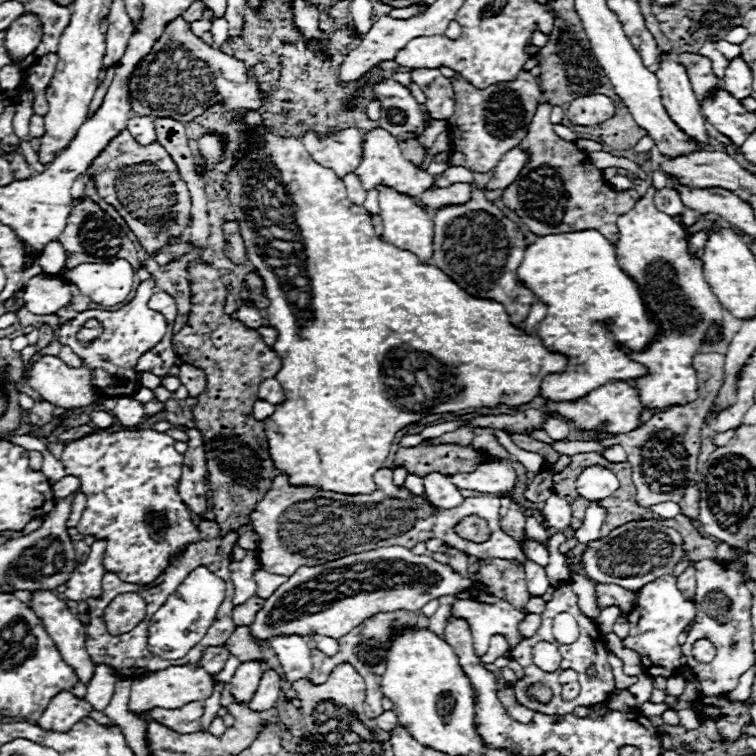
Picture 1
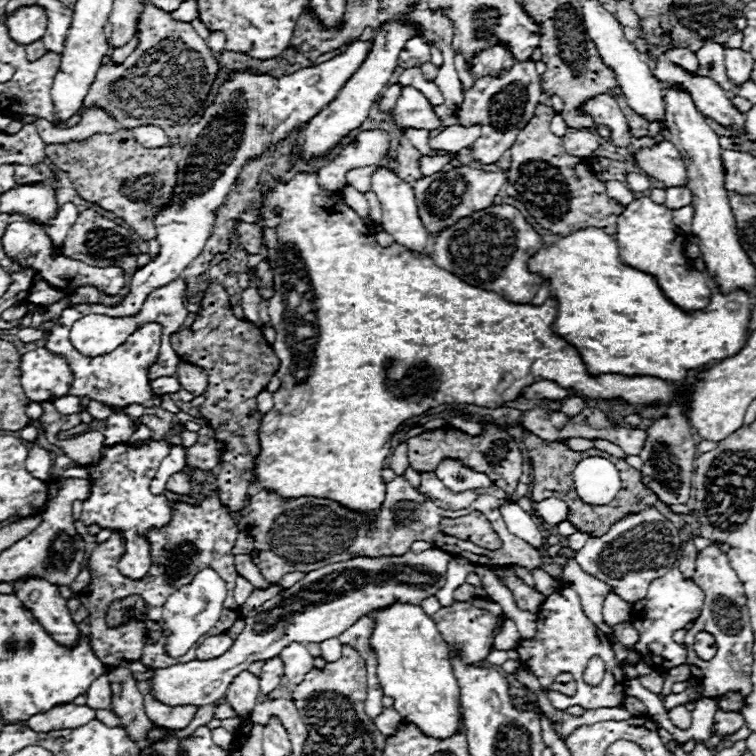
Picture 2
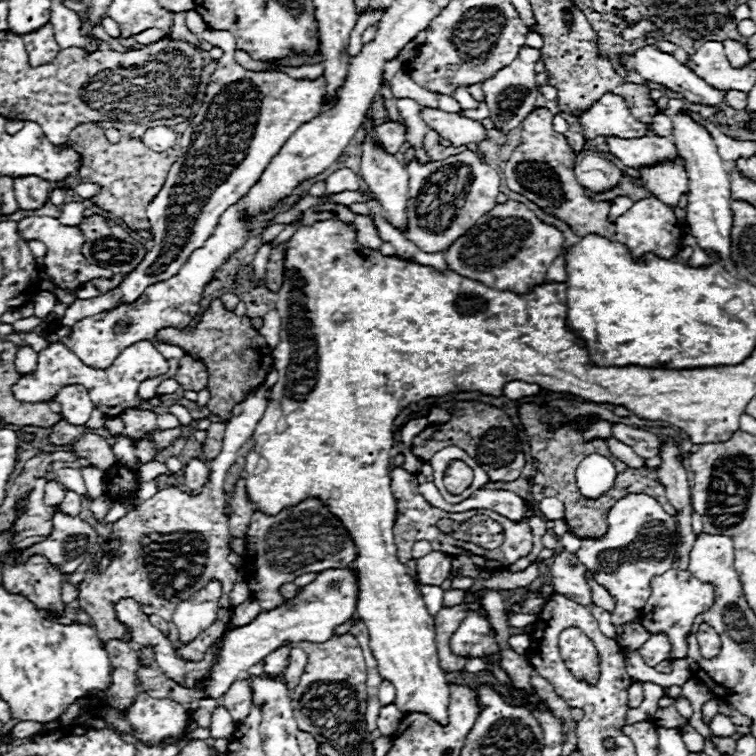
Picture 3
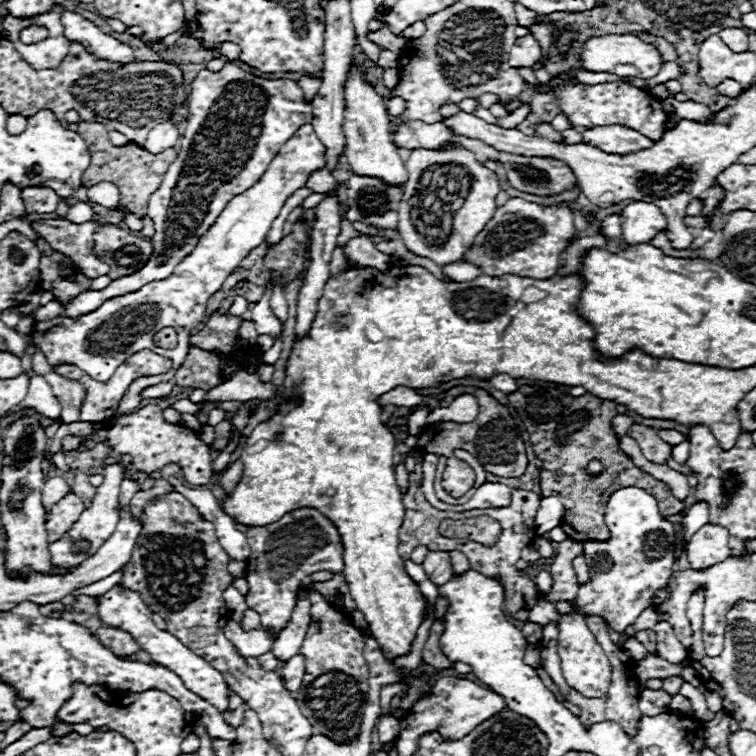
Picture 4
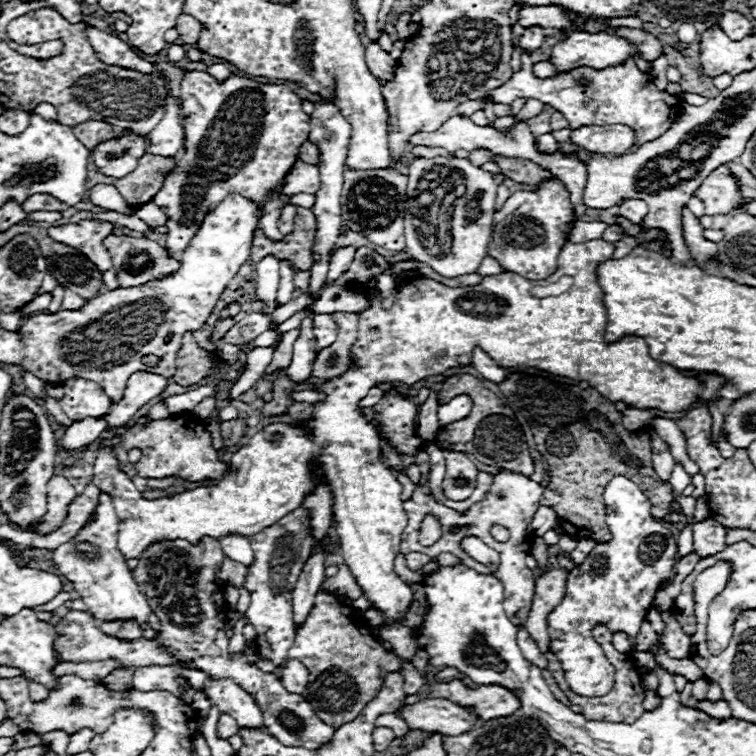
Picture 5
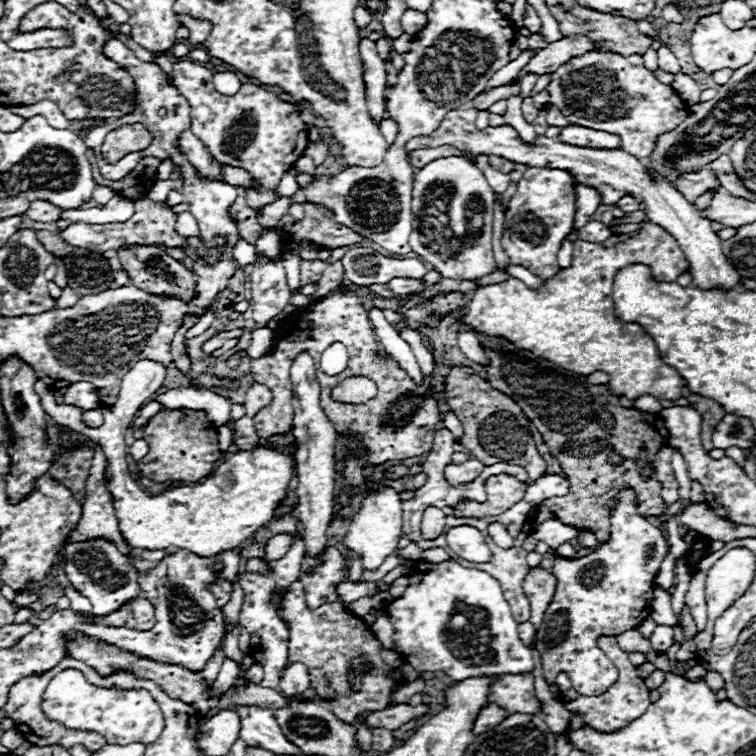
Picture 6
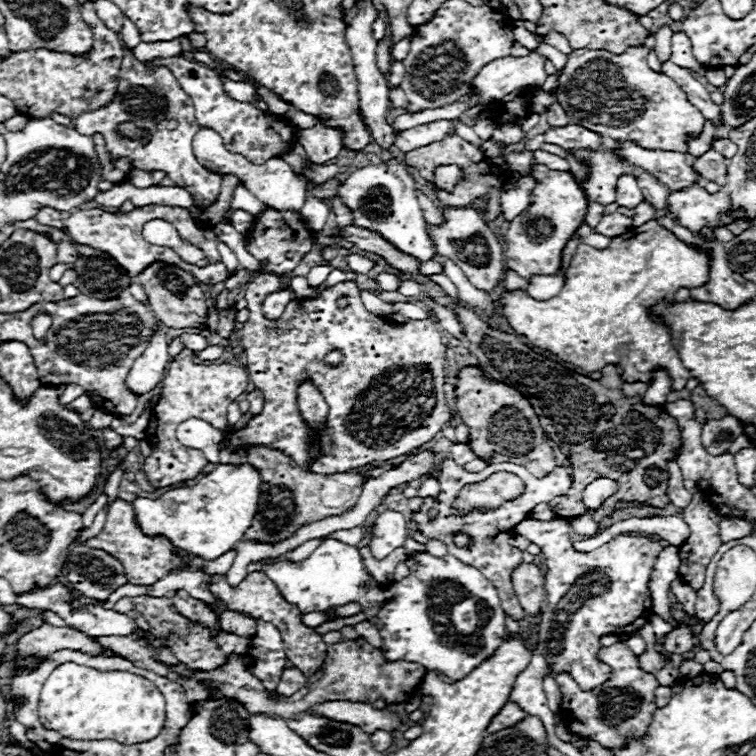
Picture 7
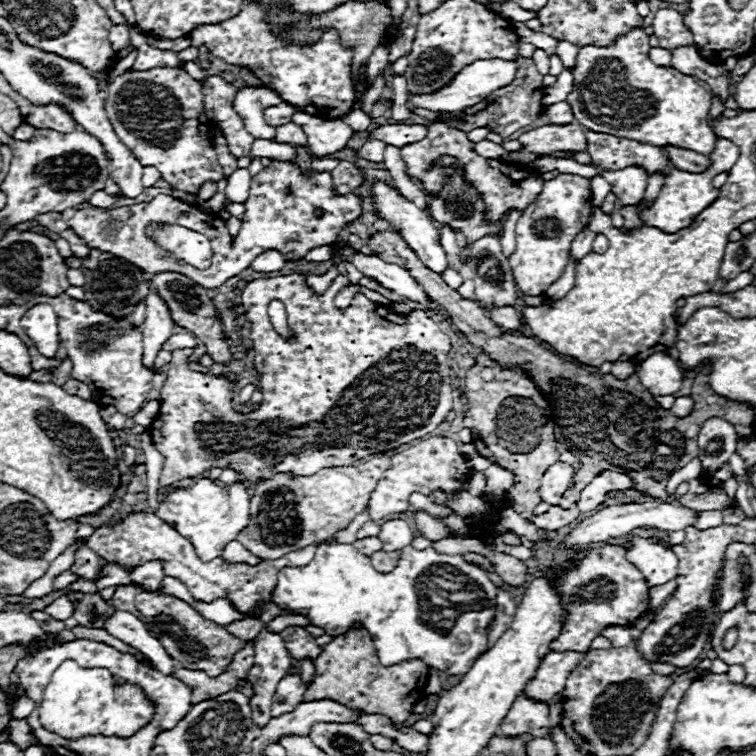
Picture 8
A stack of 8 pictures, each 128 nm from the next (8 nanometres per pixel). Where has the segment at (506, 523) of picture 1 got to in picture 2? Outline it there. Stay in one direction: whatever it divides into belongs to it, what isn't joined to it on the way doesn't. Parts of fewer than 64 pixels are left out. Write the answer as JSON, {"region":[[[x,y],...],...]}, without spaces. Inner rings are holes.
{"region":[[[486,424],[482,436],[466,436],[456,428],[440,428],[440,430],[424,432],[424,434],[408,440],[408,460],[414,470],[434,472],[434,468],[444,458],[458,458],[468,468],[474,468],[476,472],[484,472],[484,474],[492,476],[492,480],[496,484],[500,484],[502,490],[506,492],[506,500],[512,502],[512,492],[514,492],[518,478],[522,474],[522,452],[520,452],[518,442],[502,426]]]}

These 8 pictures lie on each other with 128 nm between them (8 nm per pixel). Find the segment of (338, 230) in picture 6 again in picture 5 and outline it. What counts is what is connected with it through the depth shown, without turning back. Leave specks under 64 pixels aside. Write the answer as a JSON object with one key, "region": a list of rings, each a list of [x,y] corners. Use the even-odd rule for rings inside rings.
{"region":[[[298,208],[294,216],[294,232],[284,236],[284,240],[270,240],[262,230],[256,230],[256,250],[252,250],[250,260],[258,262],[264,256],[278,256],[278,260],[288,260],[294,270],[308,270],[312,266],[310,250],[314,246],[316,218],[310,208]]]}

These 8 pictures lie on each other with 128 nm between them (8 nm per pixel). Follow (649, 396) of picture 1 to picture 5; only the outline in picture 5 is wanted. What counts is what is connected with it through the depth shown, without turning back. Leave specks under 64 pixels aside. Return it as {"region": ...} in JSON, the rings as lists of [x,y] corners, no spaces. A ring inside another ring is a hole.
{"region":[[[624,200],[620,204],[620,216],[630,220],[632,224],[642,224],[646,214],[648,214],[648,204],[644,200]]]}

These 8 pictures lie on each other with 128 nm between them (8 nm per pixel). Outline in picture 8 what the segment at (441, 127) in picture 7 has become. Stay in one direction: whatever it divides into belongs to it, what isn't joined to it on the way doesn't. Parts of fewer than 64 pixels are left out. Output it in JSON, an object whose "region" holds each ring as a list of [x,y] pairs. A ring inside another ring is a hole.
{"region":[[[384,124],[376,128],[368,140],[382,140],[384,144],[392,144],[396,148],[402,148],[406,144],[424,140],[428,134],[428,126],[422,124]]]}

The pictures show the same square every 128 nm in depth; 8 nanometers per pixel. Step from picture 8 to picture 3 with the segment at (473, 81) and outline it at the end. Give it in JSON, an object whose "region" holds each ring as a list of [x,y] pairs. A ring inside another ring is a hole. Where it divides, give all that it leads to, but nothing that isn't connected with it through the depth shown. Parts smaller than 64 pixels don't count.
{"region":[[[646,46],[642,50],[638,50],[632,58],[626,58],[624,60],[624,66],[628,70],[636,70],[640,72],[646,80],[650,82],[656,82],[656,84],[662,84],[664,88],[672,90],[672,92],[678,92],[684,100],[688,100],[690,104],[706,104],[706,106],[720,106],[724,102],[724,92],[706,84],[702,78],[698,78],[688,66],[680,64],[674,56],[670,54],[664,54],[660,50],[656,50],[654,46]]]}

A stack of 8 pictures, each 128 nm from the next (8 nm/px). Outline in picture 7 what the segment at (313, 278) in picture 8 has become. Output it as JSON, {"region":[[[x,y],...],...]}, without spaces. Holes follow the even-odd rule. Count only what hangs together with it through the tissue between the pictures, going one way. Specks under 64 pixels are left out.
{"region":[[[303,276],[291,278],[291,288],[298,299],[316,298],[319,295],[318,292],[314,291],[313,287],[308,285],[307,278]]]}

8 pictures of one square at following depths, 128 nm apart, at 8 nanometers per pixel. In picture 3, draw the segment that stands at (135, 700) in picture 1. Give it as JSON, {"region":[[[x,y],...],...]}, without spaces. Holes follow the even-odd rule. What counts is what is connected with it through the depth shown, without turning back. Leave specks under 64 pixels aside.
{"region":[[[432,550],[426,556],[416,560],[414,582],[418,588],[426,586],[426,584],[428,586],[440,586],[448,578],[450,568],[452,568],[452,556],[438,552],[438,550]],[[328,568],[326,572],[318,572],[314,582],[306,584],[294,598],[286,600],[282,606],[278,606],[274,610],[260,612],[246,626],[240,626],[236,630],[228,630],[228,640],[226,640],[222,652],[220,652],[220,658],[216,662],[212,662],[210,674],[204,682],[204,688],[202,688],[204,698],[220,698],[244,670],[248,670],[250,666],[262,662],[270,652],[274,652],[282,644],[298,644],[298,642],[304,642],[304,640],[308,640],[308,642],[326,642],[326,640],[330,640],[334,636],[334,630],[356,614],[356,604],[358,604],[358,574],[356,574],[354,568]]]}

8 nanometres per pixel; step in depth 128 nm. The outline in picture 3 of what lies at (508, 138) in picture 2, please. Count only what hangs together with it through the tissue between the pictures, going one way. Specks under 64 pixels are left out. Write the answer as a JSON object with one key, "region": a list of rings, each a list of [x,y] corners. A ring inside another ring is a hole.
{"region":[[[524,46],[518,54],[518,58],[514,60],[514,64],[498,70],[494,74],[494,78],[484,80],[482,82],[482,90],[484,90],[484,102],[488,104],[490,110],[490,120],[496,124],[498,130],[502,130],[504,134],[508,134],[512,128],[520,126],[524,122],[524,118],[536,108],[536,96],[538,96],[538,84],[536,84],[536,70],[534,64],[540,60],[540,52]]]}

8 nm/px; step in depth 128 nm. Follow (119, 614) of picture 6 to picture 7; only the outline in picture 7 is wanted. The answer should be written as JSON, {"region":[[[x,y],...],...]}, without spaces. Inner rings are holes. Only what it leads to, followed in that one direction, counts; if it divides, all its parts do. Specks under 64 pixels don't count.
{"region":[[[136,596],[136,598],[122,598],[116,602],[114,606],[116,612],[126,612],[128,616],[132,616],[134,612],[138,612],[144,620],[146,620],[146,630],[156,634],[156,636],[164,636],[166,644],[170,648],[170,652],[182,660],[182,664],[186,664],[188,668],[196,668],[196,670],[214,670],[218,668],[232,652],[246,652],[246,648],[250,646],[250,639],[236,636],[236,634],[226,634],[220,632],[214,640],[210,640],[208,630],[198,626],[198,624],[186,624],[182,616],[176,614],[172,600],[170,598],[152,598],[152,596]]]}

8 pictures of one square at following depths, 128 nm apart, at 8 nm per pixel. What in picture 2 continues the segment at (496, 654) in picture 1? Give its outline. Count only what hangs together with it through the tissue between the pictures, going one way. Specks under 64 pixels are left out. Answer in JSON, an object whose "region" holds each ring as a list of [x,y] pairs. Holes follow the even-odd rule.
{"region":[[[506,620],[506,624],[498,632],[498,636],[494,636],[492,650],[514,650],[516,644],[518,644],[518,640],[520,640],[520,634],[518,634],[514,622]]]}

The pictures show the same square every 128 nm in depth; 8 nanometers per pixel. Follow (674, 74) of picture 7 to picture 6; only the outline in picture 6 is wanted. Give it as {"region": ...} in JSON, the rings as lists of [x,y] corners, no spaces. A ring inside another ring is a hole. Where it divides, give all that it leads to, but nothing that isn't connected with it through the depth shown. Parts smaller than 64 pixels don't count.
{"region":[[[676,74],[676,82],[674,82],[674,90],[682,96],[682,100],[686,100],[686,104],[698,104],[700,102],[700,88],[696,86],[696,82],[684,74]]]}

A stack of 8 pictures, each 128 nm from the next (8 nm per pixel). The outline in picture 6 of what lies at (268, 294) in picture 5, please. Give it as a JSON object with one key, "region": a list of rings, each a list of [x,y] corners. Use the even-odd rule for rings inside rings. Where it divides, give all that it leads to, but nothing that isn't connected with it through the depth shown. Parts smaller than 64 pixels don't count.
{"region":[[[180,60],[174,64],[174,74],[180,74],[180,92],[190,104],[190,132],[200,136],[202,144],[220,164],[244,168],[260,182],[260,190],[246,188],[246,202],[258,210],[278,200],[276,186],[286,170],[304,154],[308,144],[308,124],[302,122],[296,104],[280,100],[276,92],[256,84],[242,84],[234,96],[222,96],[214,90],[212,72],[198,62]],[[176,178],[176,180],[156,180],[154,186],[150,188],[150,194],[148,196],[154,202],[166,202],[170,190],[182,192],[182,188],[184,188],[184,180],[182,178]],[[264,228],[256,242],[256,252],[266,254],[268,258],[280,256],[280,234],[274,228]]]}

